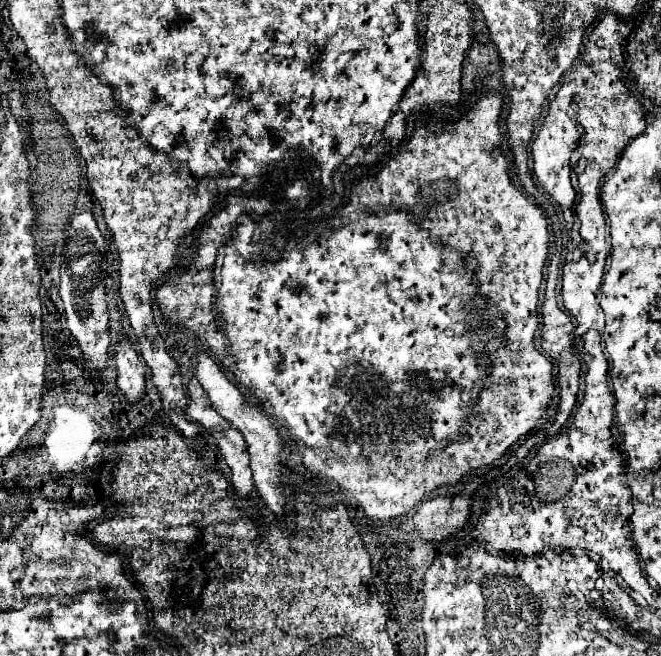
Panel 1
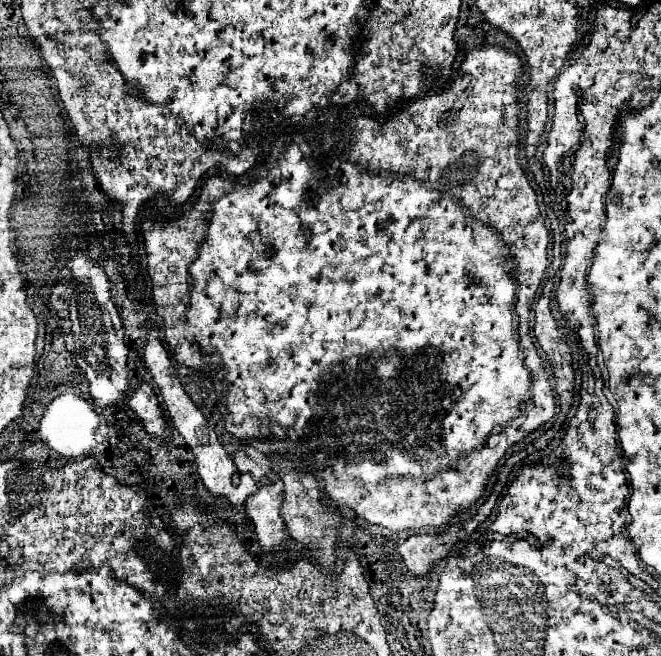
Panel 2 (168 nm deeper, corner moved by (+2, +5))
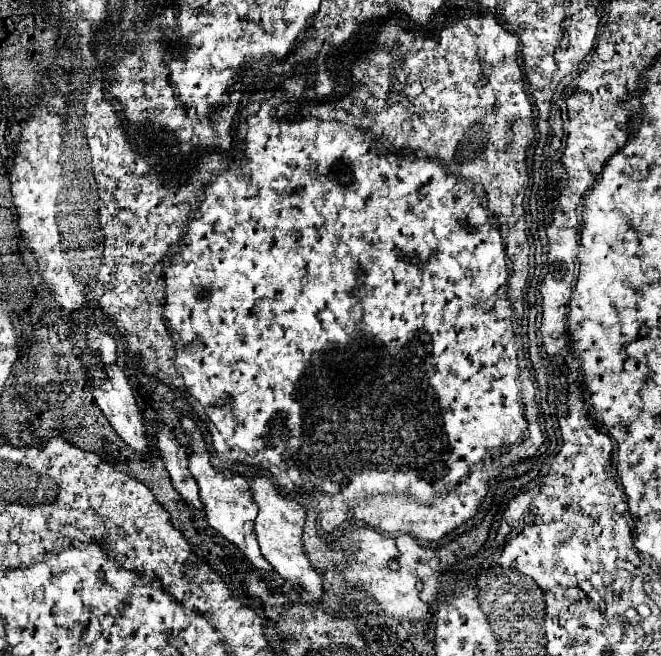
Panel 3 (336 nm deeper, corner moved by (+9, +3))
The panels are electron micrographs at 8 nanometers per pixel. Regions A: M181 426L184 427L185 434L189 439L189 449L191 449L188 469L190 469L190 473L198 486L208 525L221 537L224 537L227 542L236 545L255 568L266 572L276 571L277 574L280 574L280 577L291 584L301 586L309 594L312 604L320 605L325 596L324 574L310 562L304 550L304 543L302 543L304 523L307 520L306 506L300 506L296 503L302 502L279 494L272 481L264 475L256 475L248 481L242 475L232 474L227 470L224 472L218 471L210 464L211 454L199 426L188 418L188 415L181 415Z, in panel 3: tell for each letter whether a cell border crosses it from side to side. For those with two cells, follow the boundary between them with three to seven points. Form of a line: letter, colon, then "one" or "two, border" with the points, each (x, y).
A: two, border (250, 481), (252, 499), (258, 508), (254, 518), (255, 536), (259, 550), (273, 570)

